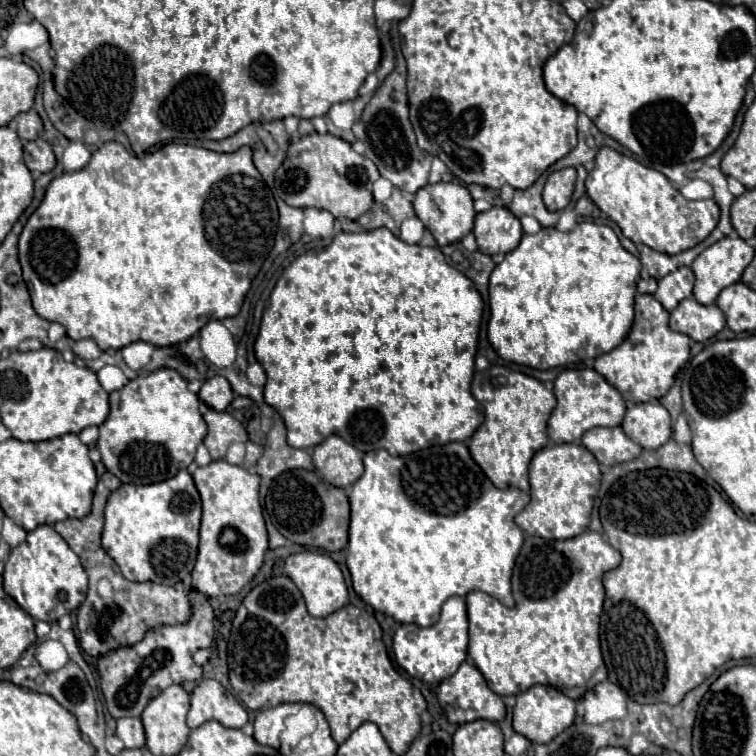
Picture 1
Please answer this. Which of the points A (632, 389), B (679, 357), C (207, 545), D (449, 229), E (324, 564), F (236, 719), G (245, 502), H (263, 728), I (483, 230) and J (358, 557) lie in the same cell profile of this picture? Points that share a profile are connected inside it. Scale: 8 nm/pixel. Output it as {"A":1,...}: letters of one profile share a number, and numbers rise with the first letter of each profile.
{"A":1,"B":1,"C":2,"D":3,"E":4,"F":5,"G":2,"H":6,"I":7,"J":8}

